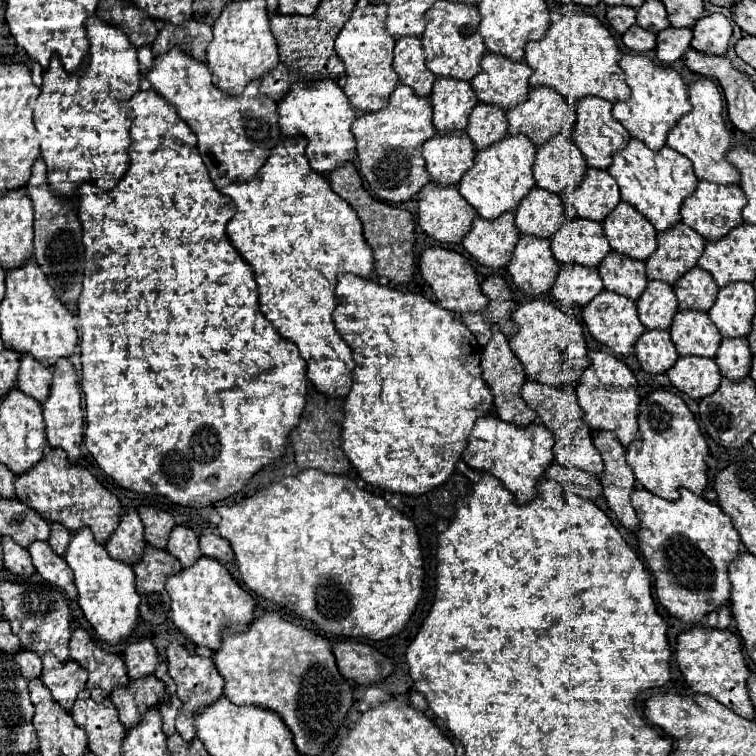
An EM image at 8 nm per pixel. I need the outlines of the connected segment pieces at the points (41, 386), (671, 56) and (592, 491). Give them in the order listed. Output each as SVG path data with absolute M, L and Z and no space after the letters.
M30 354L20 356L20 370L18 370L18 388L24 394L44 402L48 396L48 388L52 384L52 372L42 362L32 358Z
M666 28L658 32L658 46L656 54L660 62L672 64L674 60L682 58L684 52L690 48L692 40L692 28Z
M552 462L546 468L544 476L550 480L556 480L566 492L572 492L588 500L594 500L596 496L600 496L600 490L602 490L602 484L596 476L590 476L588 472L574 470L574 468L562 468L562 464L558 462Z

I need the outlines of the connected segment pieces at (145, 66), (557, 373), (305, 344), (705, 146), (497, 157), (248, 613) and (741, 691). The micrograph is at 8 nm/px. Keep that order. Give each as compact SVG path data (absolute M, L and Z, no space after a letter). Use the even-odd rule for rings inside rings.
M148 45L138 48L138 50L138 60L141 65L141 71L145 74L152 68L154 55L152 54L151 47Z
M540 298L522 302L512 312L512 320L516 322L518 330L514 336L510 336L510 348L516 354L516 358L522 362L528 378L550 386L568 386L576 382L576 378L570 378L570 366L573 360L586 359L590 364L581 324L570 318L566 312L562 312L560 308L556 308L552 302ZM562 352L566 354L566 360L563 362Z
M284 136L274 148L264 166L248 182L232 182L220 192L228 194L236 206L234 218L228 222L228 238L242 258L252 266L260 294L260 310L282 338L292 340L300 348L300 356L308 364L310 382L328 396L346 396L350 392L350 372L354 368L352 350L342 342L334 328L332 312L336 308L336 276L342 272L354 272L356 276L370 278L374 272L372 248L362 236L362 224L356 212L332 192L328 180L314 172L304 154L306 140L302 136Z
M700 78L688 86L688 96L690 96L692 110L676 122L676 126L668 134L666 144L676 152L684 154L692 162L698 178L716 184L738 184L740 182L738 168L734 168L734 164L724 160L724 154L730 146L730 132L722 118L724 108L722 108L722 96L718 84L710 78Z
M526 134L506 136L500 142L494 142L492 146L478 150L474 158L474 166L466 176L462 176L458 190L468 200L470 206L476 208L476 212L482 218L498 218L500 214L508 210L516 210L520 200L528 194L528 190L536 184L532 176L532 164L536 158L536 146Z
M202 556L196 564L182 568L180 572L168 576L166 592L172 598L170 616L172 622L188 636L190 642L218 650L220 646L220 628L232 626L242 630L250 620L254 620L254 600L226 570L226 566L216 560Z
M692 626L680 632L678 644L676 644L676 662L680 666L680 672L686 680L686 684L700 694L710 694L718 702L726 704L736 714L752 720L754 718L754 706L748 696L746 680L748 680L748 666L744 662L740 640L730 630L720 628L704 628L704 626Z

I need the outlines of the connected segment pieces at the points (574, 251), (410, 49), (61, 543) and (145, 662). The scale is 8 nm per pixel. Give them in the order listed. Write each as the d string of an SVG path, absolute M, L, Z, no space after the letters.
M574 220L560 226L552 238L552 254L564 264L598 266L600 260L610 252L610 244L602 232L602 224L594 220Z
M402 36L396 40L392 66L400 76L400 82L414 88L418 96L430 94L436 76L424 64L424 52L418 36Z
M52 522L50 526L52 526L52 530L50 530L50 540L48 540L48 542L50 542L50 546L52 546L60 556L64 556L72 532L70 532L66 526L60 526L58 522Z
M136 638L134 642L128 642L124 652L124 662L128 668L128 676L142 678L148 674L154 674L158 664L158 654L150 638Z

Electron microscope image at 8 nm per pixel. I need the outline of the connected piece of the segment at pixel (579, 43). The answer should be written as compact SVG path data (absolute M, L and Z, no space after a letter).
M570 12L554 22L542 40L528 42L524 60L534 70L530 86L548 86L558 90L568 102L578 102L584 96L600 96L608 102L626 100L630 88L618 64L620 50L610 30L588 12Z

